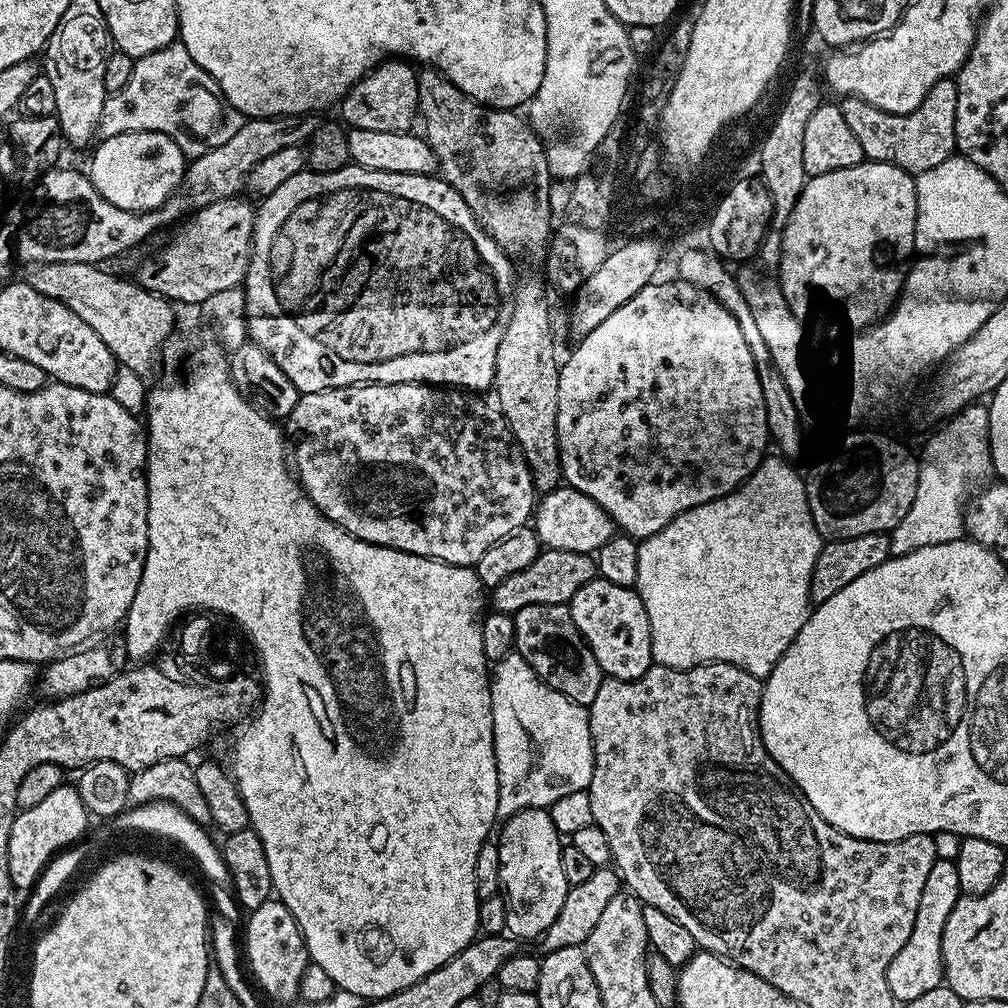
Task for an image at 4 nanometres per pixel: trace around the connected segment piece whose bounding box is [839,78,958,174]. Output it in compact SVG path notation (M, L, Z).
M955 79L940 80L922 98L920 105L910 114L890 114L870 106L857 96L846 96L839 101L842 110L842 118L850 126L854 138L858 138L858 146L862 146L865 157L869 161L878 164L893 164L902 170L913 174L919 174L938 166L938 162L946 162L956 152L956 131L954 130L954 118L958 110L958 90Z

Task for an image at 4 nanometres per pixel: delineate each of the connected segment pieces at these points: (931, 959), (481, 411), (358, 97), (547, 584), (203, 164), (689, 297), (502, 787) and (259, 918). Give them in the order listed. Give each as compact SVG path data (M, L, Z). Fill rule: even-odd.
M938 858L934 866L930 866L926 887L922 889L922 899L918 901L914 918L914 930L910 930L906 946L902 946L898 954L894 954L894 962L886 966L886 986L890 986L890 994L897 1005L905 1006L913 1002L914 998L919 998L945 983L942 930L946 930L946 918L950 918L950 912L960 901L961 895L955 863L951 859Z
M351 384L345 388L305 392L301 395L298 406L294 406L294 410L286 418L286 428L287 424L289 428L287 431L300 435L300 441L296 444L296 460L294 456L295 475L321 512L342 530L354 534L354 538L415 556L430 556L434 560L457 564L463 568L475 566L478 558L482 558L482 554L486 554L486 550L490 550L494 542L525 527L533 519L534 505L538 500L527 460L511 432L510 425L498 407L492 404L490 406L476 396L479 395L468 390L430 384Z
M389 58L377 64L359 80L339 101L339 119L349 129L386 130L387 132L411 132L418 120L417 69L407 59Z
M544 548L526 566L526 570L518 570L518 574L510 574L498 582L498 586L491 589L490 604L500 612L515 614L522 610L522 606L538 606L539 604L568 604L571 603L574 594L586 584L597 577L596 561L593 555L570 550L554 550Z
M312 114L302 116L261 116L245 119L243 126L229 138L206 154L195 157L185 167L184 177L177 186L175 195L180 196L180 208L187 214L195 214L200 209L210 206L219 200L227 200L235 196L245 187L250 170L262 162L262 158L270 158L278 150L286 150L286 146L303 145L311 140L318 127L317 117Z
M673 278L665 284L660 283L653 282L638 290L638 294L634 294L630 302L618 306L618 310L614 310L614 314L610 314L606 322L598 322L598 326L594 326L590 334L579 337L577 344L580 345L569 354L568 361L564 360L559 365L557 440L560 443L563 483L589 495L602 506L602 510L612 516L614 524L623 535L637 541L658 534L658 530L678 518L678 514L733 492L759 466L770 448L766 402L762 402L758 370L750 354L750 346L746 346L742 329L738 322L734 322L734 314L730 314L730 310L726 310L726 306L722 306L722 302L715 300L709 292L690 282Z
M512 650L509 656L504 656L500 661L495 661L494 667L490 672L490 702L492 703L492 721L494 722L494 754L496 755L496 765L498 766L498 810L497 817L507 818L513 816L515 812L521 812L527 808L543 808L548 810L554 802L566 796L573 794L575 791L587 789L592 771L594 770L594 754L592 753L592 739L590 738L590 722L588 721L587 707L578 702L574 702L570 698L566 698L566 694L558 694L558 690L554 690L550 686L546 686L546 682L542 682L542 678L538 678L538 674L534 674L534 670L526 662L526 658L522 658L520 653Z
M273 898L251 909L247 916L248 929L245 932L243 929L242 944L246 949L246 964L250 972L252 967L251 975L255 983L261 989L264 987L276 1000L295 1001L299 997L302 974L310 963L310 957L294 914L290 914L290 910L279 898Z

